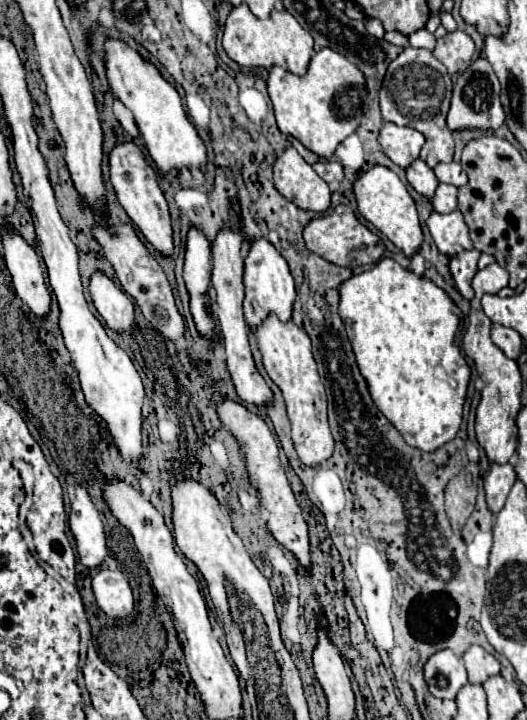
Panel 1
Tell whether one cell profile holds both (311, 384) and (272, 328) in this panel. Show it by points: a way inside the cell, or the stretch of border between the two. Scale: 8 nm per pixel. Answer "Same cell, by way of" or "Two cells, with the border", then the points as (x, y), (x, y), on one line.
Same cell, by way of (292, 356), (286, 344)

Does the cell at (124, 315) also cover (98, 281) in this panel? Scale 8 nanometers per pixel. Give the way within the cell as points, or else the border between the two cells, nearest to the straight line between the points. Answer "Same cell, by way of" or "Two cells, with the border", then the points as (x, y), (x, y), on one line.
Same cell, by way of (112, 299)

